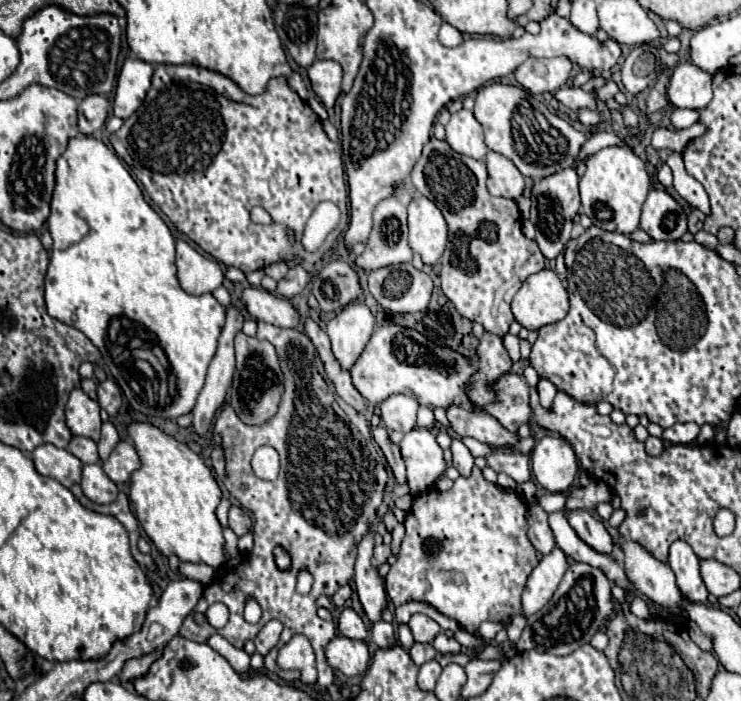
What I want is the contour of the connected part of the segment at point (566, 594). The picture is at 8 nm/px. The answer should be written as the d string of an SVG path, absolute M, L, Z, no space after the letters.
M572 563L564 573L560 587L556 589L550 603L528 617L528 623L518 641L518 651L534 649L538 653L568 655L580 645L588 643L592 635L606 625L610 613L614 613L614 605L610 581L604 571L586 563Z

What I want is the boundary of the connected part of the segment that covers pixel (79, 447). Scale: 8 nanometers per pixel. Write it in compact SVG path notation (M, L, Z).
M74 435L70 439L70 445L68 445L68 451L72 455L76 455L82 463L100 463L100 457L98 457L98 447L92 439L88 437L78 437Z

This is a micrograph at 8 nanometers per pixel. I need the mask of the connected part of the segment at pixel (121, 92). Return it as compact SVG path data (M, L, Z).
M128 57L118 75L116 97L112 104L113 114L120 119L128 119L144 101L150 89L154 67L142 59Z

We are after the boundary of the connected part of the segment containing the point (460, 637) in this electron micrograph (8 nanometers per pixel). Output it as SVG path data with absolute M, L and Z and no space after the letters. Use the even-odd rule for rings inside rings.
M456 629L456 631L454 631L454 639L456 639L460 645L464 645L464 647L478 647L478 645L484 645L484 643L486 643L484 639L472 637L470 633L460 631L460 629Z

